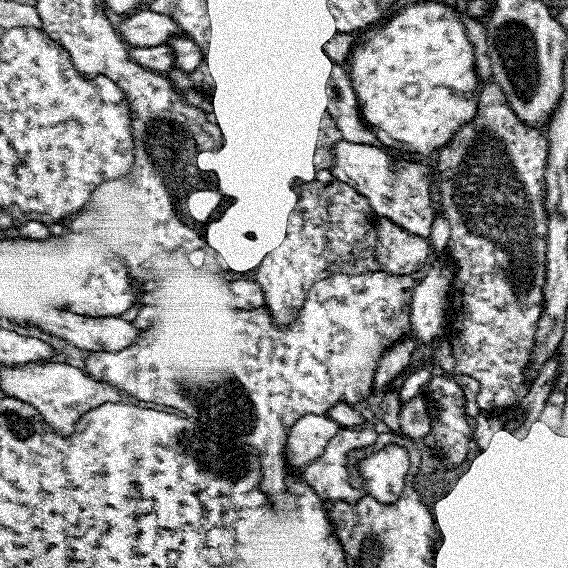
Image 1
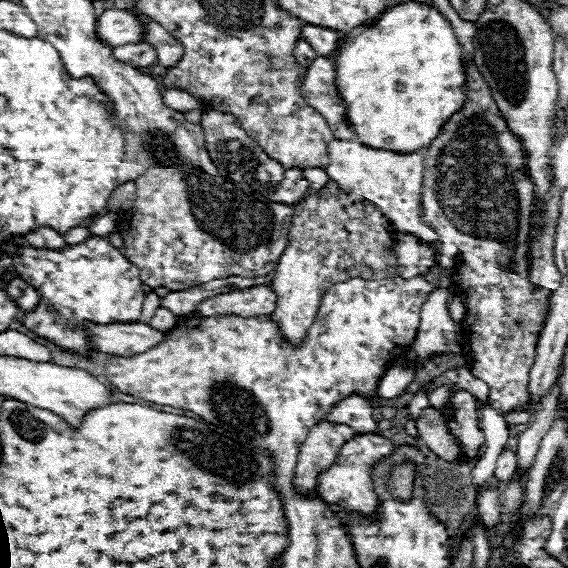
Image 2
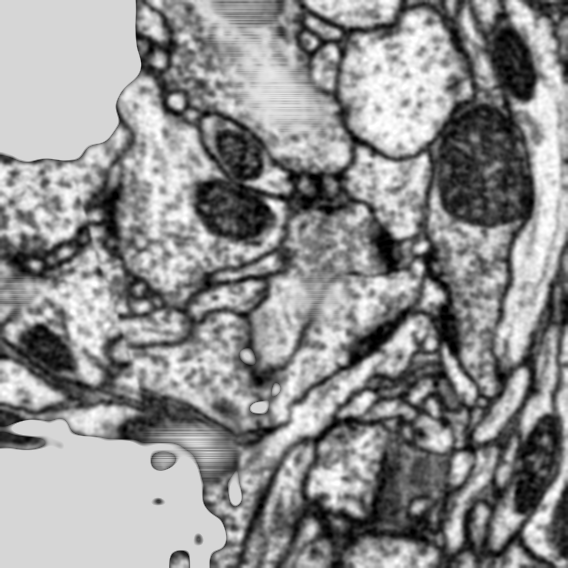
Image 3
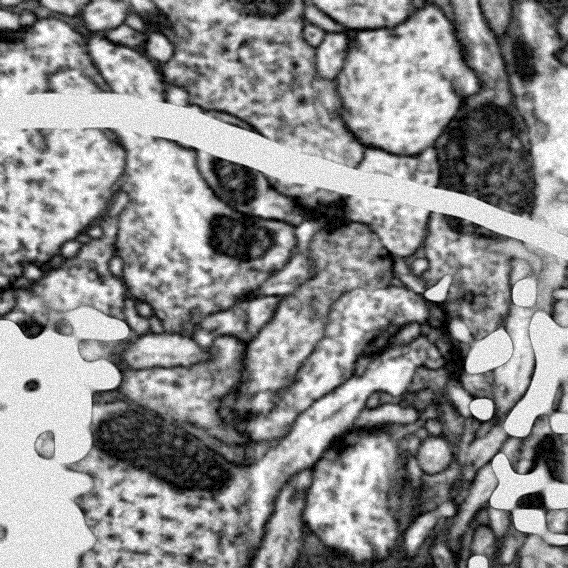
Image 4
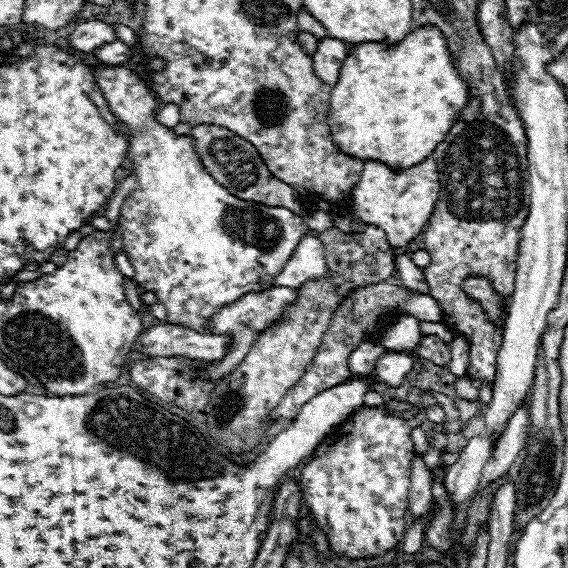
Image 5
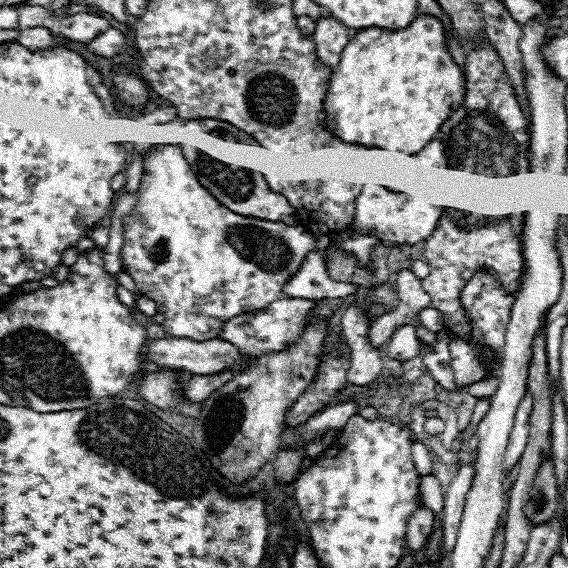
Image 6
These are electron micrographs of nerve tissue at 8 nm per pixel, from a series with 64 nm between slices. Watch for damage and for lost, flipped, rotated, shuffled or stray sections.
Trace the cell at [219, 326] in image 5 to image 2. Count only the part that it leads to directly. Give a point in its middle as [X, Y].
[260, 300]

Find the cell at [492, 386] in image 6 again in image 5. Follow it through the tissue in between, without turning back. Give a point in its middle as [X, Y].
[485, 389]

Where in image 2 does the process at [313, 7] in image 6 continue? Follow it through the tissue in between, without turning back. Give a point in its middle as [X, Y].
[323, 40]

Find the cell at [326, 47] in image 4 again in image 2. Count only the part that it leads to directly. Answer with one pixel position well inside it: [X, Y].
[320, 91]

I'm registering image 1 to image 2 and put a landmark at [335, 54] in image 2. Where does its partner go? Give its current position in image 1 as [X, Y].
[348, 57]

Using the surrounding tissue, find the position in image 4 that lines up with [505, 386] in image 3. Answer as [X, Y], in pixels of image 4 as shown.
[506, 405]

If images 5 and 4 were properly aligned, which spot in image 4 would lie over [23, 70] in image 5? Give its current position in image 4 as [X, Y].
[27, 51]

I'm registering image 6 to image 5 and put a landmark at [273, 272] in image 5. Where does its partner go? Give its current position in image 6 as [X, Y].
[271, 283]

